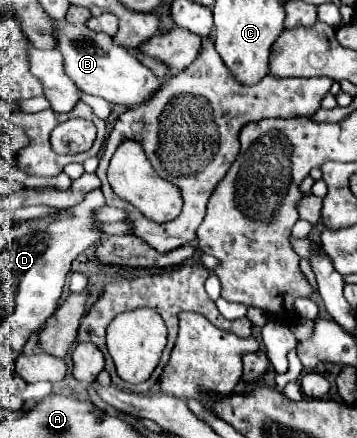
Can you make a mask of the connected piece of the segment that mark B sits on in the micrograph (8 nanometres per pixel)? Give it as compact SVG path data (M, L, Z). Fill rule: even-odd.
M50 19L50 23L56 49L64 57L64 71L80 91L102 97L108 103L132 109L146 101L162 85L162 81L154 77L148 67L140 65L140 61L134 55L130 55L126 49L120 49L120 45L112 43L110 35L96 33L86 25L70 25L66 19Z

